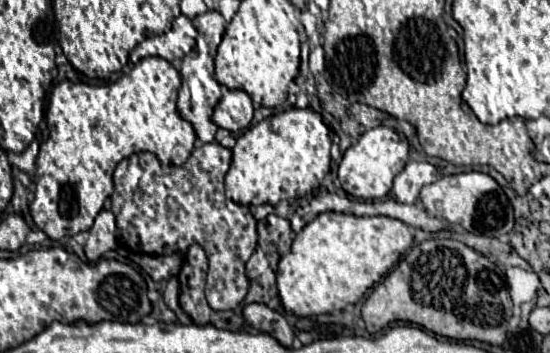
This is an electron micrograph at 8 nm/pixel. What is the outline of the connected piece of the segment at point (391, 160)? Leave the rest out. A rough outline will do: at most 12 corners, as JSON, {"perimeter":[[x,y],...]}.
{"perimeter":[[390,127],[366,131],[338,169],[356,199],[384,199],[408,161]]}

